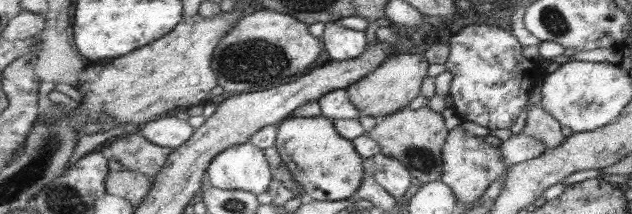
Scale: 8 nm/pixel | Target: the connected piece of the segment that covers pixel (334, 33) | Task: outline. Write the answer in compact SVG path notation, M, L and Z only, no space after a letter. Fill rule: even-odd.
M340 22L325 24L321 38L332 60L355 60L369 47L364 31L350 29Z

